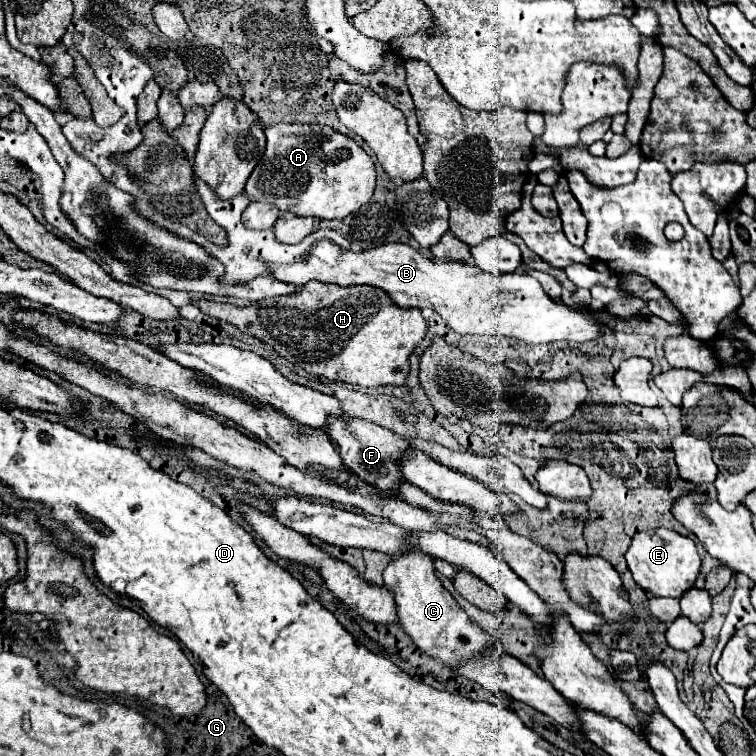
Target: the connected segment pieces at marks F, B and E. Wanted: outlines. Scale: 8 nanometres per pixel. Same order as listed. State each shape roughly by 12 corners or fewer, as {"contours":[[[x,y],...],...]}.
{"contours":[[[354,416],[328,418],[326,432],[360,480],[398,488],[406,440]],[[320,240],[310,280],[378,286],[460,334],[588,342],[622,320],[560,304],[534,276],[430,260],[408,244],[354,254]],[[638,532],[626,552],[644,592],[680,598],[694,586],[694,540]]]}

